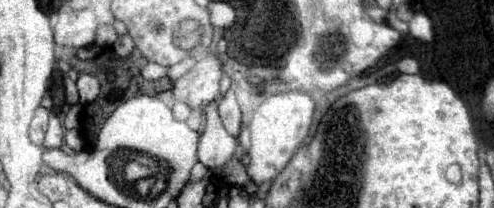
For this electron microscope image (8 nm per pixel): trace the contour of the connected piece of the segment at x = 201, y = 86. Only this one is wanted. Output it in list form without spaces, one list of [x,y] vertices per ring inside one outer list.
[[[209,52],[199,58],[195,66],[173,82],[173,96],[187,102],[191,108],[203,108],[219,94],[219,80],[223,76],[223,60],[219,54]]]

